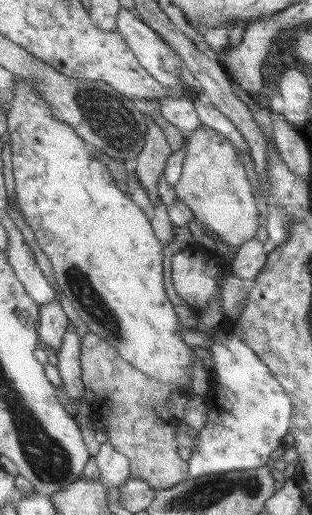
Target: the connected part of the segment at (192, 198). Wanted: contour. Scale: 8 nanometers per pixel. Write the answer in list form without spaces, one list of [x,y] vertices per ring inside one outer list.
[[[203,123],[186,137],[188,142],[184,146],[188,152],[182,164],[180,179],[174,186],[177,199],[185,203],[195,217],[220,240],[237,250],[245,241],[255,238],[259,226],[259,211],[245,166],[233,143],[225,135]]]

